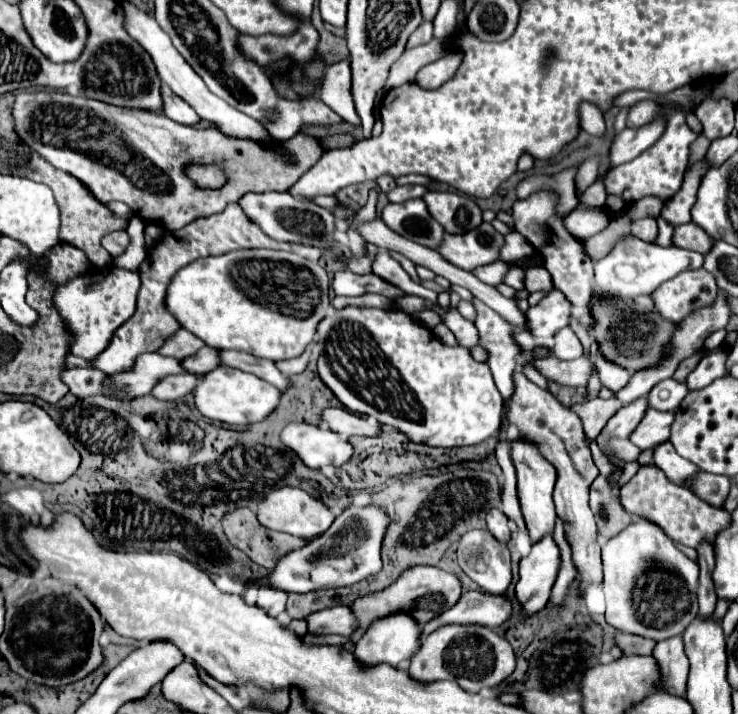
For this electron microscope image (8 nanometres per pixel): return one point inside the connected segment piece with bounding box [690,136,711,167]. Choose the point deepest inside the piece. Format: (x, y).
(698, 149)

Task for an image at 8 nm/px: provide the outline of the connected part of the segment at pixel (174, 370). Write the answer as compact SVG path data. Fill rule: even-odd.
M157 352L145 354L137 358L137 368L133 372L125 372L121 376L109 376L113 382L113 388L117 390L115 398L133 400L137 396L145 396L151 392L151 388L171 374L185 374L181 360L161 356Z

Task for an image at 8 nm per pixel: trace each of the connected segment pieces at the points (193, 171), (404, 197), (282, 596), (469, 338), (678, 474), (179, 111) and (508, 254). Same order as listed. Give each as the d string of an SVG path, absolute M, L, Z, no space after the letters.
M191 164L185 168L185 174L193 180L197 188L221 188L227 182L225 170L219 164L213 164L213 166Z
M397 186L395 190L391 190L387 196L391 202L407 202L413 198L421 198L427 192L427 186Z
M259 588L257 606L263 608L269 616L277 618L285 610L285 602L287 602L287 594L285 592L273 590L273 588Z
M431 306L431 308L433 308L435 312L439 312L439 314L445 318L445 324L447 324L447 328L455 334L459 346L463 346L463 348L467 348L467 350L479 346L479 332L477 332L477 328L475 328L473 322L465 320L457 310L441 312L441 310L435 308L435 306Z
M665 442L665 444L657 446L657 450L653 454L653 462L667 474L667 478L671 482L675 482L679 486L685 486L685 488L689 488L689 484L687 484L689 478L697 476L697 472L701 472L701 468L697 464L679 456L671 442Z
M161 84L161 98L163 98L163 112L171 120L175 120L179 124L187 124L187 126L195 124L199 120L197 112L193 112L193 108L189 104L185 104L185 100L181 100L177 94L173 94L173 90L167 84Z
M511 232L505 236L505 246L501 248L501 260L515 262L515 260L521 260L533 254L535 254L533 244L529 244L529 240L521 236L519 232Z

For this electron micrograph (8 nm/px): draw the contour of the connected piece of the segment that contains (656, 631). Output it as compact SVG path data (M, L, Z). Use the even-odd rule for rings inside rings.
M637 516L625 530L621 530L603 546L603 588L607 598L605 618L611 626L615 626L621 632L653 638L657 642L669 636L683 634L687 624L695 620L699 614L697 580L699 580L697 562L689 560L663 532L663 528L659 528L647 518Z

